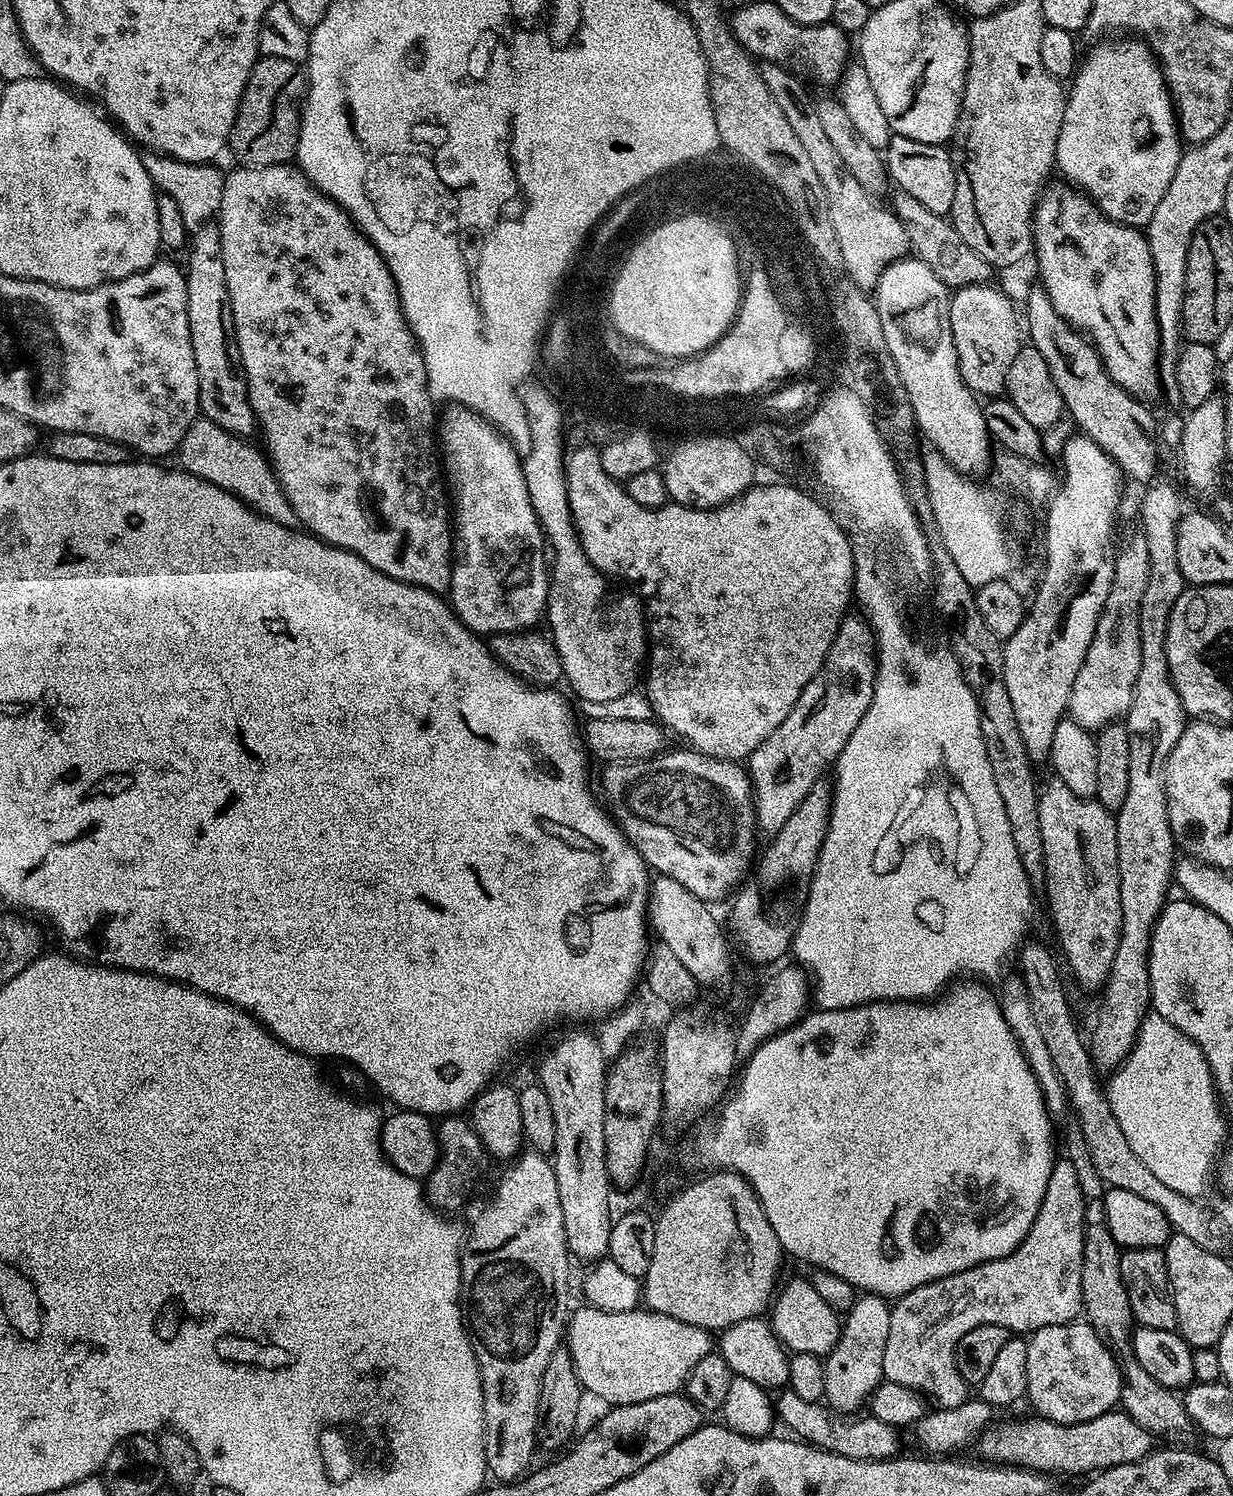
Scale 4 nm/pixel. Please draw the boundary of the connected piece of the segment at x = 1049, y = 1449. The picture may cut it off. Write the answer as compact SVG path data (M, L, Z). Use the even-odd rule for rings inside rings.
M1113 1410L1098 1418L1077 1424L1056 1424L1052 1420L1031 1418L1012 1420L1009 1424L993 1423L978 1437L979 1459L993 1464L1014 1464L1033 1468L1035 1472L1060 1476L1080 1476L1083 1472L1129 1464L1153 1451L1154 1436L1134 1422L1123 1410Z

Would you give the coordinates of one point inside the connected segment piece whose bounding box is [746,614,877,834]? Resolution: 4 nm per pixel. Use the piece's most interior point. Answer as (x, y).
(784, 769)

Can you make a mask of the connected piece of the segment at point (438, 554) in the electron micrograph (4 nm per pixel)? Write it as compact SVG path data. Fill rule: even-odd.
M286 163L265 168L236 166L233 169L232 173L229 171L225 175L218 213L222 262L226 266L226 290L232 311L232 335L236 337L238 363L248 383L248 401L252 413L256 415L259 435L264 435L268 443L266 459L273 475L286 494L297 521L311 535L325 544L358 554L358 558L374 566L374 570L398 582L413 584L428 592L447 593L452 586L454 524L450 519L450 496L438 459L438 412L432 409L434 401L428 389L420 345L406 322L400 295L384 256L365 238L348 213L315 188L299 167Z

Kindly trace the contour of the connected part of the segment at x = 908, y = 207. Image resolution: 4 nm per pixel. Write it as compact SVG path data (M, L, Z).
M895 191L892 200L892 211L906 226L909 247L915 252L917 259L924 261L926 266L938 275L939 280L951 289L958 289L981 281L982 273L988 270L988 265L977 252L962 241L961 235L953 227L947 217L934 214L927 210L916 198L905 192Z

